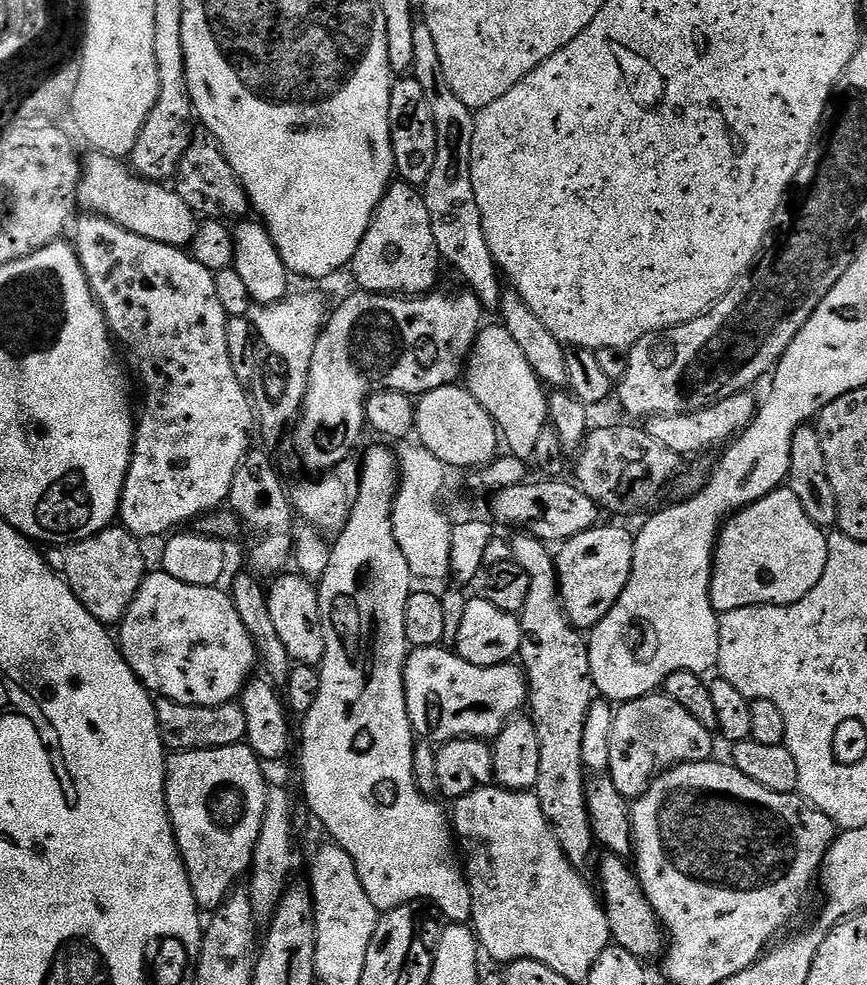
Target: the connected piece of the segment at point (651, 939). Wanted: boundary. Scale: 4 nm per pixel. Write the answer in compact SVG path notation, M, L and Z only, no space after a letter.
M604 854L601 857L598 892L602 897L604 912L608 915L615 947L630 950L630 954L645 962L651 961L651 956L659 957L666 948L666 933L660 926L654 906L650 906L642 890L640 878L636 875L633 865L622 856Z

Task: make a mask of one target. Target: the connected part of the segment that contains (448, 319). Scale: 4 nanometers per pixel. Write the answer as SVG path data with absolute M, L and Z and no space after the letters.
M433 290L423 296L413 296L405 298L395 294L381 294L378 292L361 292L353 291L353 296L348 296L336 309L331 309L330 315L327 317L326 323L320 330L320 337L316 339L316 343L312 346L312 357L310 358L310 370L308 371L308 385L304 391L304 403L301 404L299 413L294 421L292 432L292 448L296 451L296 456L300 459L300 464L304 468L309 468L312 474L324 474L329 470L336 470L336 467L347 458L352 452L352 447L360 440L360 435L366 432L366 421L364 419L364 411L366 410L366 402L369 396L374 392L405 392L407 396L416 398L421 394L430 390L438 390L447 384L456 384L461 379L465 370L465 364L468 356L471 354L472 347L475 344L476 336L482 327L480 315L482 309L478 298L474 293L461 290L453 296L447 296L441 290Z

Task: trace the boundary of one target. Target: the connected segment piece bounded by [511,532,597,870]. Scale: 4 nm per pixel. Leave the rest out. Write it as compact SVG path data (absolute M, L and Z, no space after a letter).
M520 532L511 537L512 559L522 570L526 570L526 578L530 578L530 590L526 593L526 602L518 613L522 642L518 653L522 665L524 679L528 681L527 711L533 726L538 730L538 782L535 794L542 806L542 814L546 814L546 822L562 848L562 854L577 870L592 860L592 848L597 847L596 839L592 836L590 814L586 806L586 769L582 760L582 734L586 727L587 712L594 701L592 675L590 674L590 654L585 633L579 628L572 627L568 615L560 601L560 580L556 577L556 561L553 553L548 553L549 545L529 532Z

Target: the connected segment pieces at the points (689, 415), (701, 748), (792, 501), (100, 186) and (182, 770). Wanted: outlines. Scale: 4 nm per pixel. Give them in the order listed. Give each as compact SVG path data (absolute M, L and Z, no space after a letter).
M751 391L739 392L730 398L722 398L722 402L697 412L687 412L677 416L653 416L647 421L646 431L654 438L658 438L662 446L677 452L681 458L692 458L697 454L707 453L704 451L714 447L715 444L727 445L729 441L739 436L748 427L748 423L756 417L758 400L752 395Z
M653 694L643 696L615 709L613 729L610 733L610 760L606 775L614 782L618 794L630 802L652 785L652 781L678 764L713 759L713 733L702 726L678 702L669 696Z
M787 486L775 488L766 494L766 498L733 512L724 521L716 538L716 550L712 553L710 602L717 614L766 604L784 608L806 598L806 594L818 586L818 578L822 578L822 570L826 570L827 557L828 536L825 529L810 522L806 510L802 510L802 502L798 502L798 497Z
M89 151L82 160L78 204L85 213L104 216L128 232L166 246L187 249L196 236L198 217L182 202L175 187L164 182L145 180L136 175L123 159Z
M247 743L234 746L218 746L210 750L172 752L166 760L166 806L174 830L186 874L190 878L190 890L194 890L196 904L202 910L220 908L237 887L236 880L249 875L252 855L262 834L262 822L266 814L270 781L264 777L265 765Z

